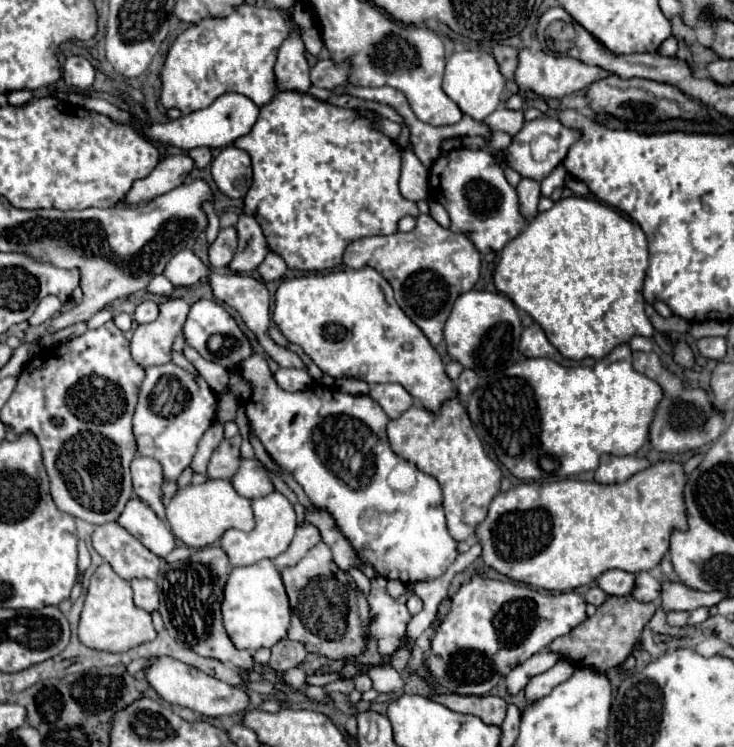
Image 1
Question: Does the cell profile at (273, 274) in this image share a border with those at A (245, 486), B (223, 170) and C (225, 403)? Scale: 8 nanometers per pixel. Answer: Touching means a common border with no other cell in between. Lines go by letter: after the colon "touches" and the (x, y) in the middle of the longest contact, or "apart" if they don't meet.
A: apart
B: apart
C: apart

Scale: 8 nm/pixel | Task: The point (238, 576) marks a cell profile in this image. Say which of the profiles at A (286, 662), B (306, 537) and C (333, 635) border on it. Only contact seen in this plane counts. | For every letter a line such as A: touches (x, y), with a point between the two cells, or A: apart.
A: touches (279, 640)
B: touches (275, 566)
C: touches (289, 603)

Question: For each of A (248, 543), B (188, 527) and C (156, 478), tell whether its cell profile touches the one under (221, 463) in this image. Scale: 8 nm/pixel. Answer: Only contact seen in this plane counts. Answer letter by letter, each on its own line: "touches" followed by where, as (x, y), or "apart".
A: apart
B: touches (218, 478)
C: apart

